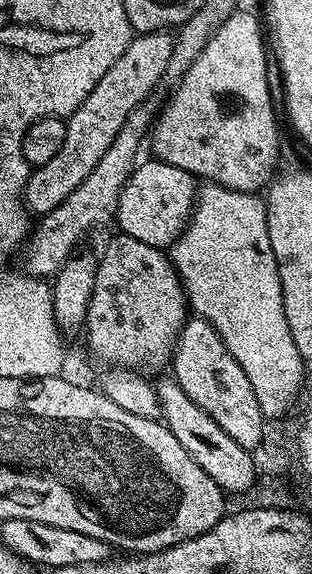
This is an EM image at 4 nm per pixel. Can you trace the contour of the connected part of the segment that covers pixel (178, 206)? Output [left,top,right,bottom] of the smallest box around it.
[115,161,198,248]

